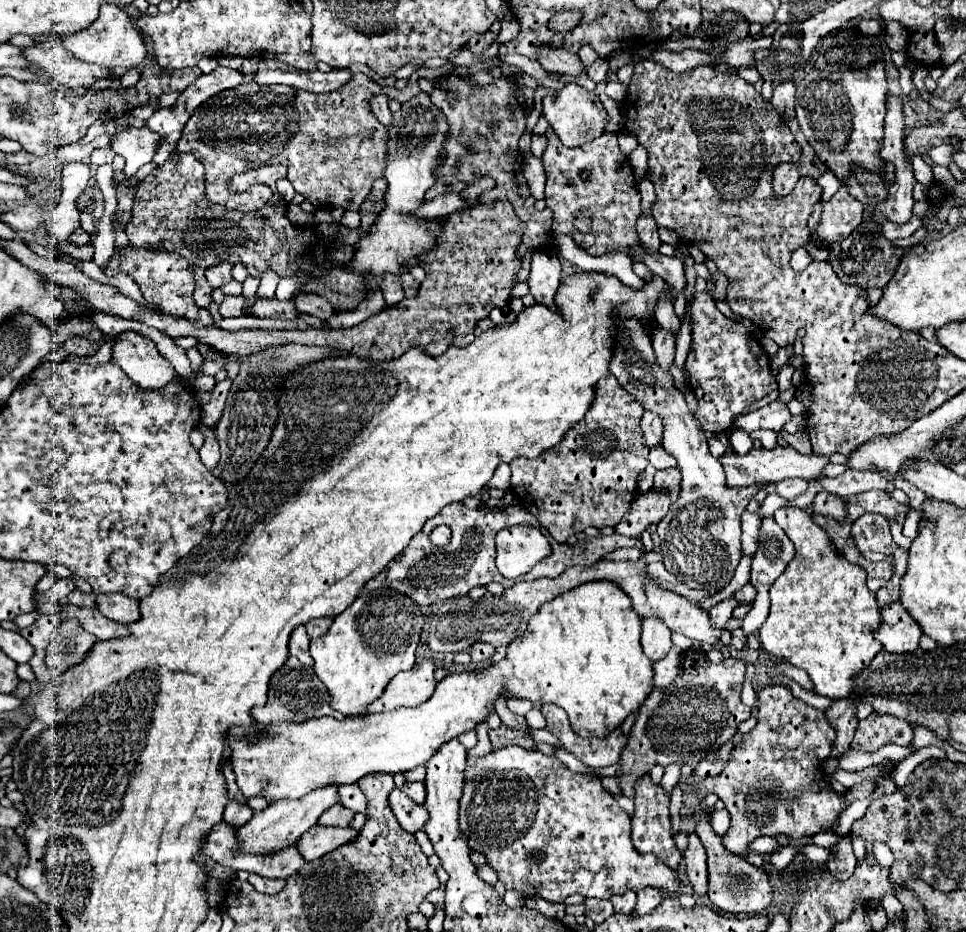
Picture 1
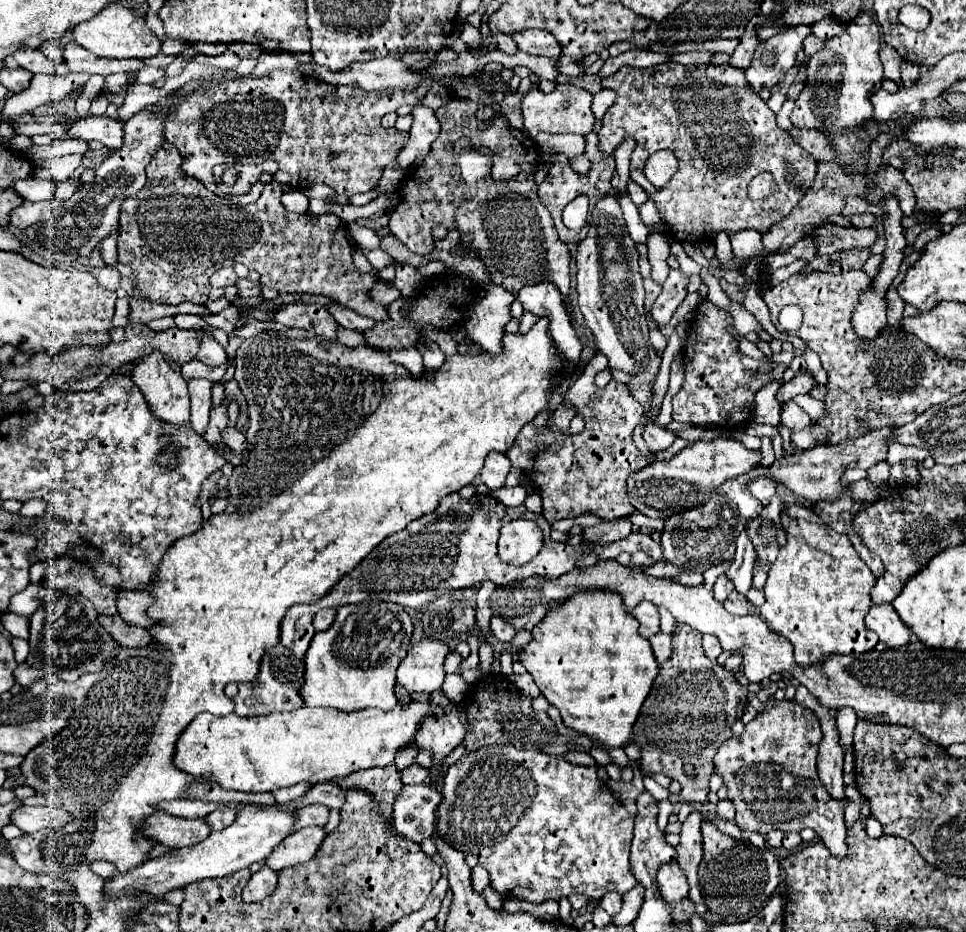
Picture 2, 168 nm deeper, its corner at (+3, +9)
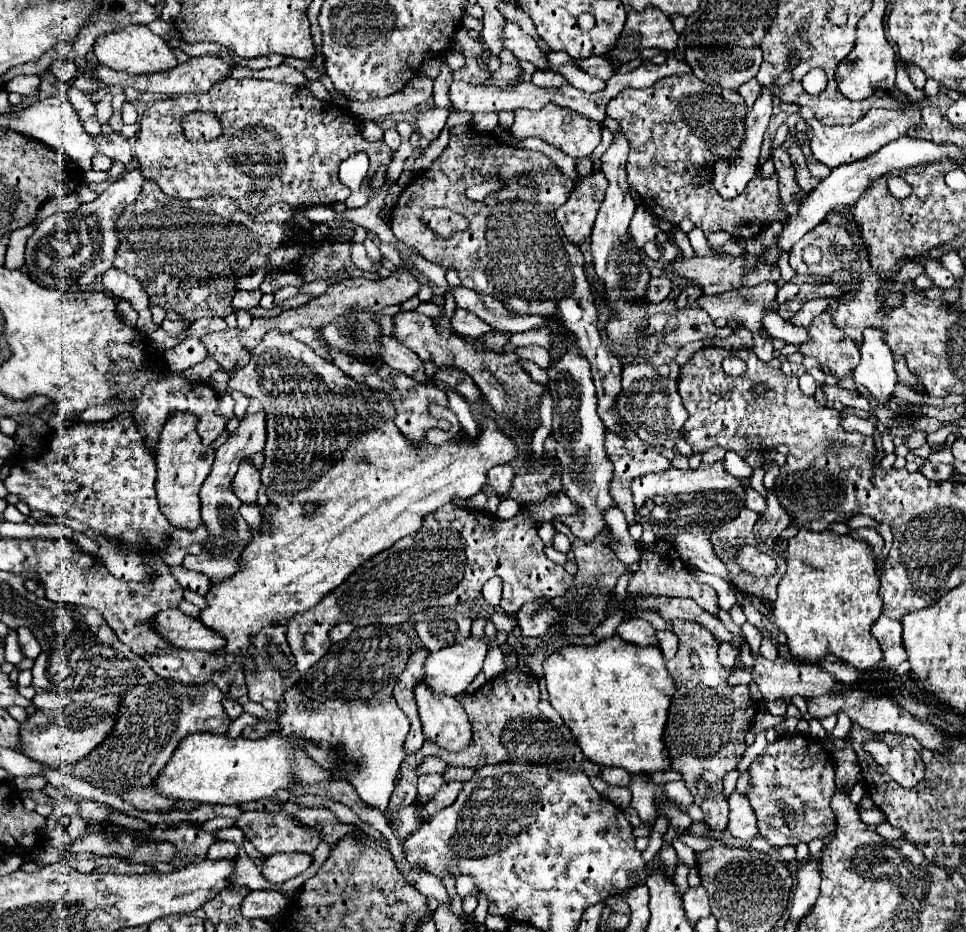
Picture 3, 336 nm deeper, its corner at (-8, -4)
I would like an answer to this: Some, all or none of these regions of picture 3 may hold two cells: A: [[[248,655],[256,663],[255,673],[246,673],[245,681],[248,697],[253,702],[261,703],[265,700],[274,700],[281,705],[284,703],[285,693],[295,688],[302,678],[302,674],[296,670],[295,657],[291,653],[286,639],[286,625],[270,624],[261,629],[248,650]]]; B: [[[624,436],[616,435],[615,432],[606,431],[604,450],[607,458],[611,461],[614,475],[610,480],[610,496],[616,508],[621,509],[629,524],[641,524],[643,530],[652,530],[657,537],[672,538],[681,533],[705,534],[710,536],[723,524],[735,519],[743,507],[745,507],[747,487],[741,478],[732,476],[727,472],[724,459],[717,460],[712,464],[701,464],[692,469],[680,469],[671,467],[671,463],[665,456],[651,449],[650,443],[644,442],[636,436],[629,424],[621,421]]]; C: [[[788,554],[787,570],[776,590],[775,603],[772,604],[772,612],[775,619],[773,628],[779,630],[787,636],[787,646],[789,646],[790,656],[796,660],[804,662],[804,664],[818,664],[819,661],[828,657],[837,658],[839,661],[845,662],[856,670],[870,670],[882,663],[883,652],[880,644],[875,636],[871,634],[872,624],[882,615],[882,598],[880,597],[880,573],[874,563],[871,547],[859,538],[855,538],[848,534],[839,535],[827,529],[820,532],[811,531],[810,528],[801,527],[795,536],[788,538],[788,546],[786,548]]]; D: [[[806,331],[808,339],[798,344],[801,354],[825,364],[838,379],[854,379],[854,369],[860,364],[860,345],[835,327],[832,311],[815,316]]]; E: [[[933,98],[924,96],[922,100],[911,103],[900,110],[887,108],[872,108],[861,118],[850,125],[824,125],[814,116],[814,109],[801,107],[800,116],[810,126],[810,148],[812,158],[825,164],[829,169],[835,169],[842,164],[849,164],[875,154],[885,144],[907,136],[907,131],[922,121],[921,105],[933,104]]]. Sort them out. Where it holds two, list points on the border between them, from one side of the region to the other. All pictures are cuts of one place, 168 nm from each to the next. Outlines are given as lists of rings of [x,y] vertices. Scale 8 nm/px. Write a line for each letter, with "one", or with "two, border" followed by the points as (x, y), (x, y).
A: one
B: two, border (670, 467), (661, 472), (642, 475), (632, 483), (631, 499), (634, 518), (638, 522)
C: one
D: one
E: one

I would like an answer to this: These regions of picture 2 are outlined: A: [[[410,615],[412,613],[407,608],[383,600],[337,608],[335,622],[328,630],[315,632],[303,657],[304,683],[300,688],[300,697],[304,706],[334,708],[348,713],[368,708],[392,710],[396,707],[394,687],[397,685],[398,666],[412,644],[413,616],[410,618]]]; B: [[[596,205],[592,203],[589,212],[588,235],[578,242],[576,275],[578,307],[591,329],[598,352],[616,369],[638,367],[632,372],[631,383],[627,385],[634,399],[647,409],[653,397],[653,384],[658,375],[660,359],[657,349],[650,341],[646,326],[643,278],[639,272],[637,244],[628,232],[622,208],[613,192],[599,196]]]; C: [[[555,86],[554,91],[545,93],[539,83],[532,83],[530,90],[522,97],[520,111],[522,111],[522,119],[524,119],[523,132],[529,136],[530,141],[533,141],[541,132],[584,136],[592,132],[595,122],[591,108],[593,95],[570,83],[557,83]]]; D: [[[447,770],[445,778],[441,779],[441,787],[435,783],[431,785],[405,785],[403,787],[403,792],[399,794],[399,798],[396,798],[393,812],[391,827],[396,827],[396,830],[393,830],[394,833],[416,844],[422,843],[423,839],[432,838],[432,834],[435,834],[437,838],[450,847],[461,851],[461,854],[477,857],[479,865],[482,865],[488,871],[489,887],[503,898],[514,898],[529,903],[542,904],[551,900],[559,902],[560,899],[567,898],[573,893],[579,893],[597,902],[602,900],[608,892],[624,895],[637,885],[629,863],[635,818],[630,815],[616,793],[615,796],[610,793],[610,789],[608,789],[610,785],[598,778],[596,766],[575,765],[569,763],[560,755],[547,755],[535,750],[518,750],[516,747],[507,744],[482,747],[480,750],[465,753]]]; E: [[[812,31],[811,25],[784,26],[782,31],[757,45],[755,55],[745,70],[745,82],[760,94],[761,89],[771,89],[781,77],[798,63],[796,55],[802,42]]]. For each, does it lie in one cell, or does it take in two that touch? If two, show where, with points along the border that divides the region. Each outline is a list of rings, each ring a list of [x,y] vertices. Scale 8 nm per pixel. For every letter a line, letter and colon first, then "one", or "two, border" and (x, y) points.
A: one
B: one
C: one
D: two, border (440, 787), (440, 801), (434, 812), (435, 833)
E: one

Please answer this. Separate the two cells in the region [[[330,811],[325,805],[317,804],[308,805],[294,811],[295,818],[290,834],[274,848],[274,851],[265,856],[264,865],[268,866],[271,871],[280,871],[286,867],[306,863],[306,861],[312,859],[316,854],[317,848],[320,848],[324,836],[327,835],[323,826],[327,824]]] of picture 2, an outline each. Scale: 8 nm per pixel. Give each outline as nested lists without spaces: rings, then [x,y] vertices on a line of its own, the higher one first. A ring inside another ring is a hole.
[[[308,805],[294,811],[295,818],[291,832],[300,831],[306,827],[323,827],[328,821],[330,809],[325,805]]]
[[[314,826],[290,832],[274,851],[265,856],[265,866],[271,871],[280,871],[300,863],[306,863],[320,848],[324,836],[327,835],[323,827]]]

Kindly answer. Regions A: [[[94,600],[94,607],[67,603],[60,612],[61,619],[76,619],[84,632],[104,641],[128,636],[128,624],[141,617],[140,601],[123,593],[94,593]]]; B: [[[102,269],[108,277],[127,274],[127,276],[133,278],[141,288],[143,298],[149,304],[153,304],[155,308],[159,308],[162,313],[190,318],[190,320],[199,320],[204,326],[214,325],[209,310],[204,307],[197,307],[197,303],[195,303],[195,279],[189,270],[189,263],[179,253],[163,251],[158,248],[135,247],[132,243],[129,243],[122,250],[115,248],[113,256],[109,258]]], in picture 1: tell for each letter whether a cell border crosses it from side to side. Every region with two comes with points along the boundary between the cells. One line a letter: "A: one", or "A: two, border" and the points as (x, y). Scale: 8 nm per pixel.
A: two, border (93, 607), (106, 617), (127, 625)
B: one

